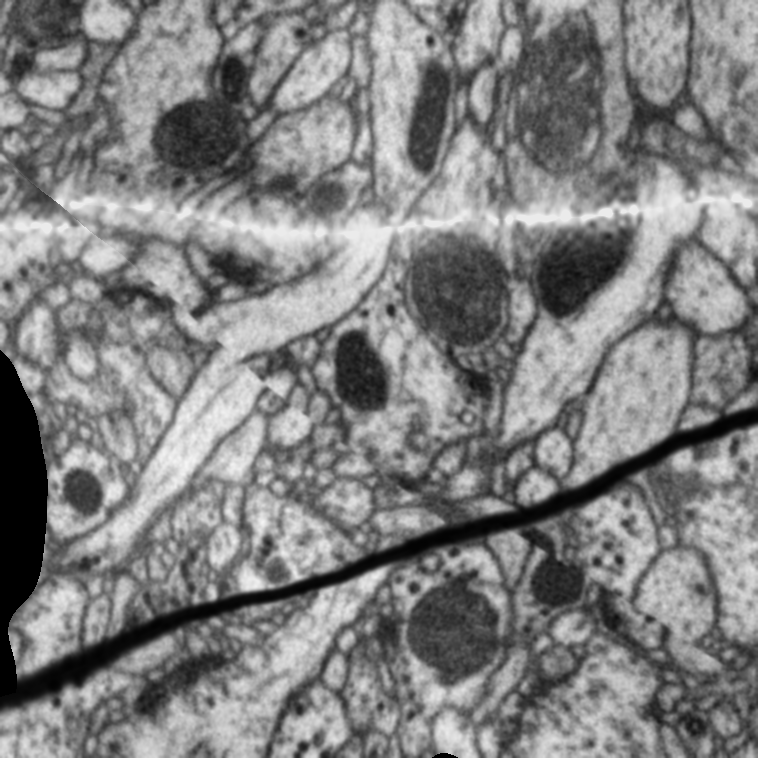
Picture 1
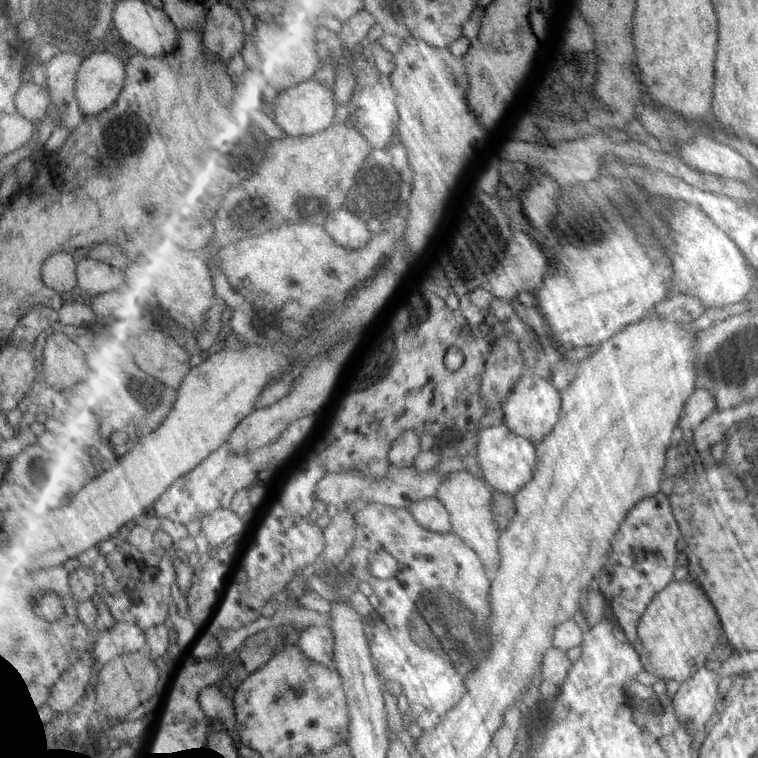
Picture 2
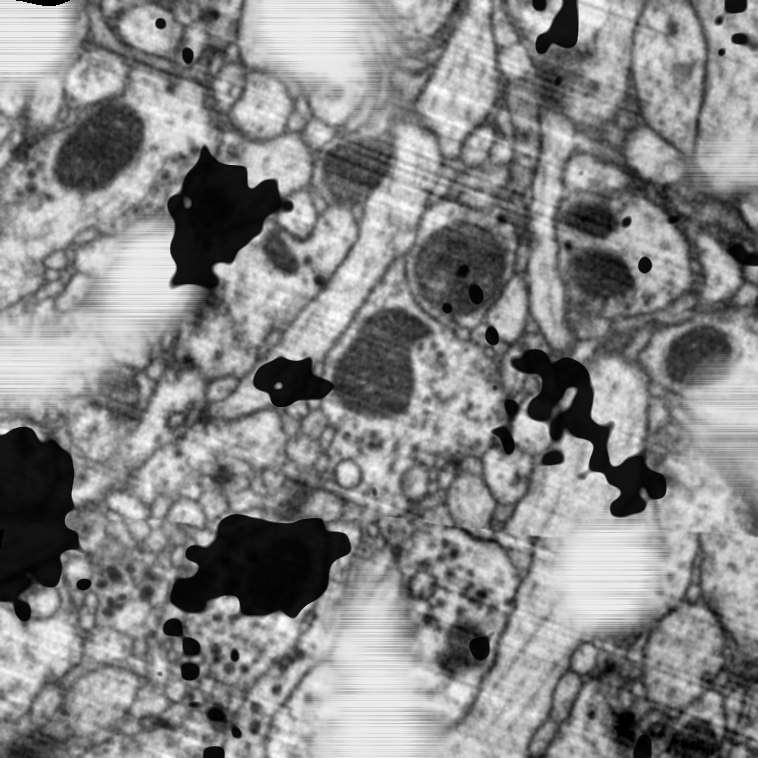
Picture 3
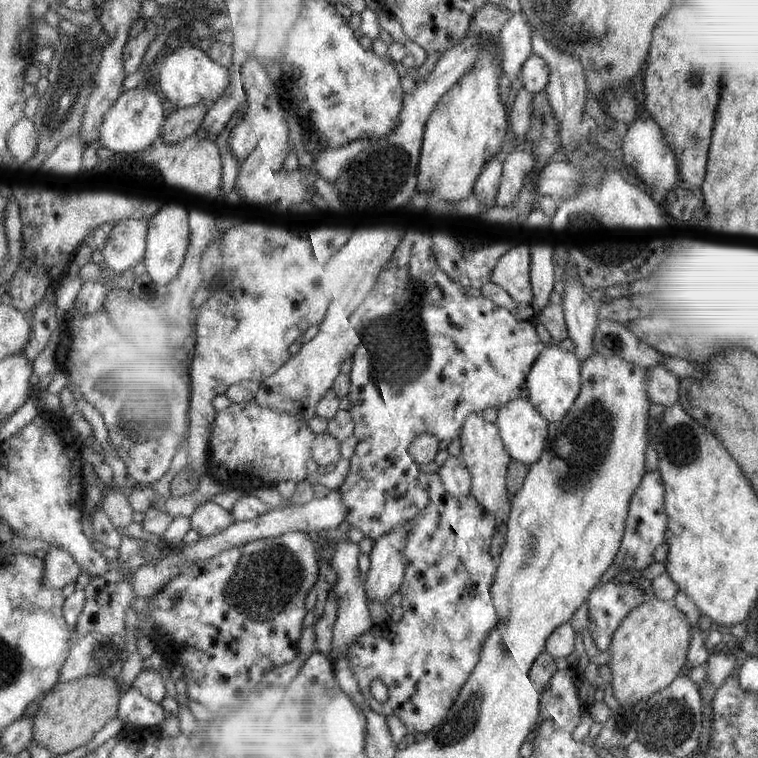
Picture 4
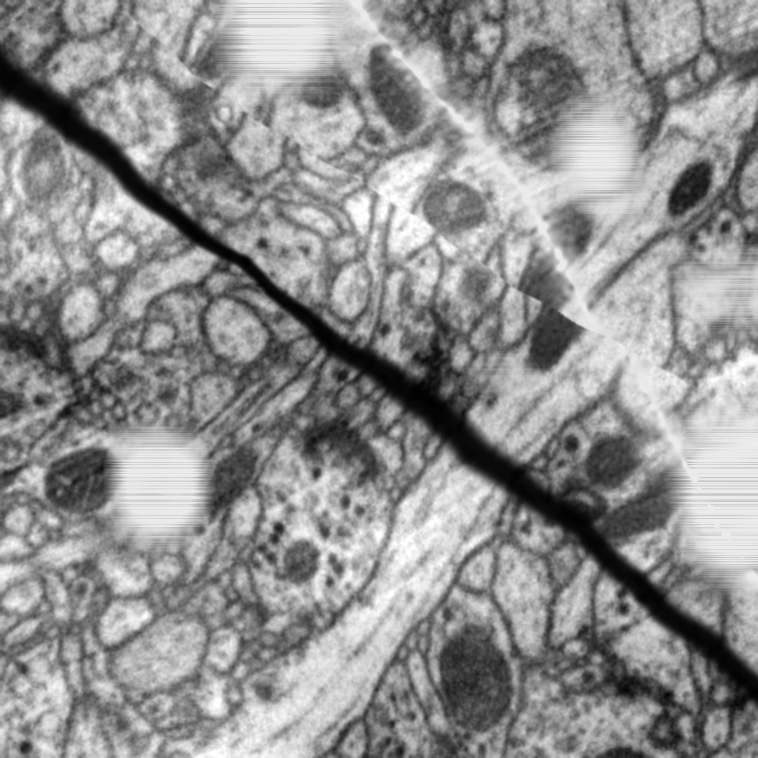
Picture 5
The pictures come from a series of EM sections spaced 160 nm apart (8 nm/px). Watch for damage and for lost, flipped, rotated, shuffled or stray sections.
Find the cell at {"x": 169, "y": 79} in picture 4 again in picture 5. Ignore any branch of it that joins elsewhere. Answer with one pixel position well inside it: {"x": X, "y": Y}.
{"x": 91, "y": 7}

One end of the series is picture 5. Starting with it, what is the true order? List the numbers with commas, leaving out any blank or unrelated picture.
5, 1, 2, 3, 4

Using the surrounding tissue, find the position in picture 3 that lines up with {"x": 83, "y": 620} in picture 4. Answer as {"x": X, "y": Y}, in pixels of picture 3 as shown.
{"x": 95, "y": 616}

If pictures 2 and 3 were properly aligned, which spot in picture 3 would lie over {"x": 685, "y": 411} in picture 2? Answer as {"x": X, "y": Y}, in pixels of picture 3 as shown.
{"x": 660, "y": 408}

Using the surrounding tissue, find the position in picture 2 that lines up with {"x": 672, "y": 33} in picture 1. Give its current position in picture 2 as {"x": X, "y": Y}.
{"x": 694, "y": 27}

